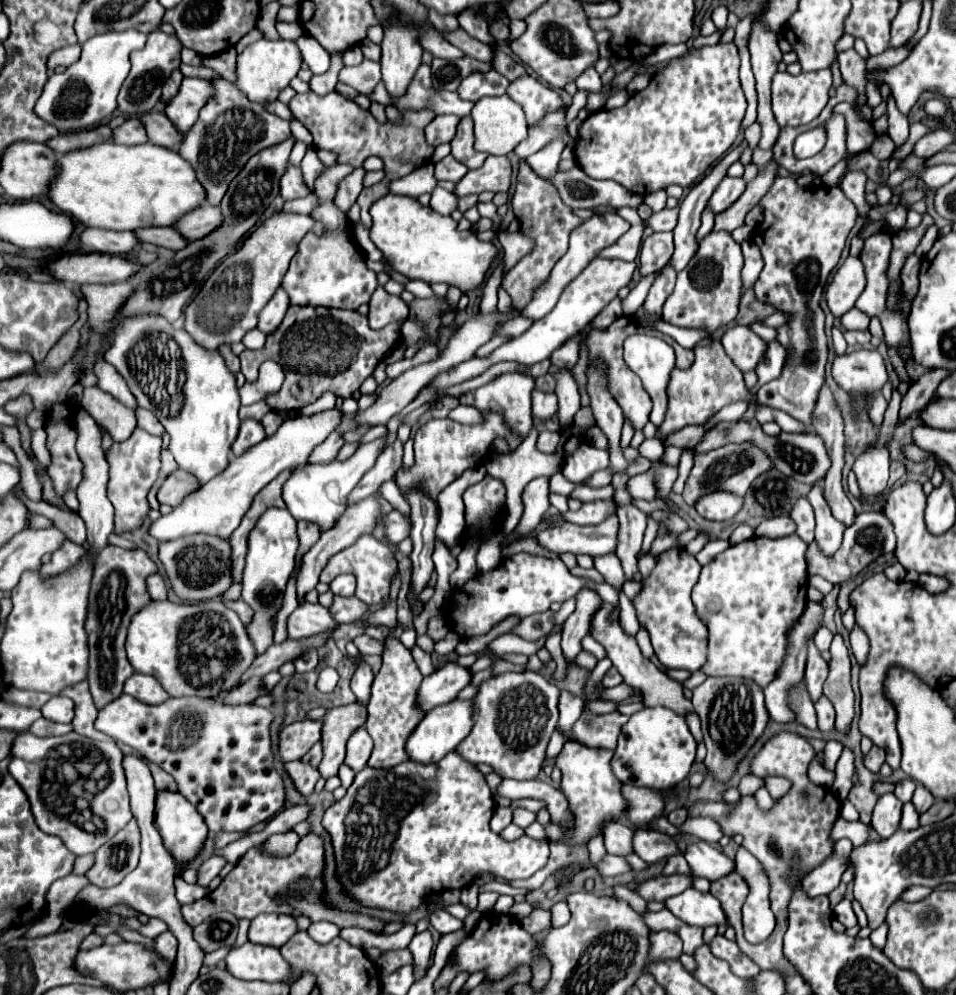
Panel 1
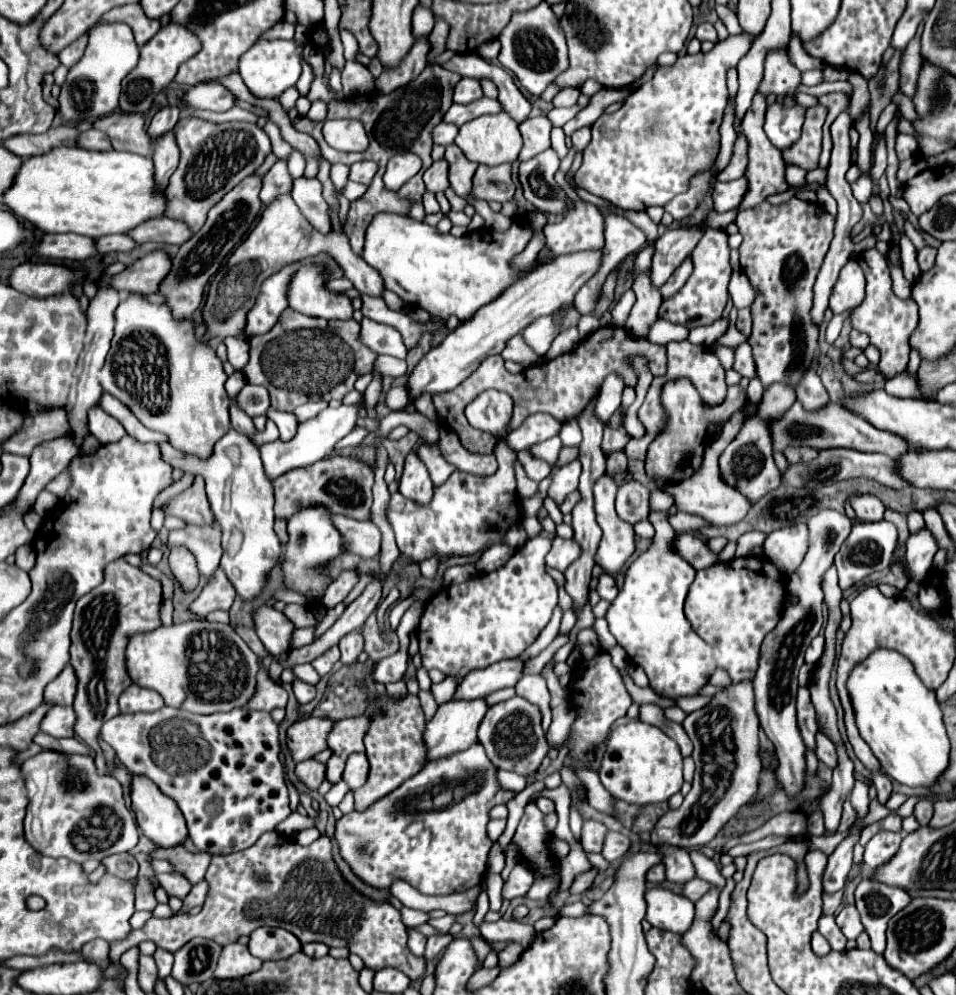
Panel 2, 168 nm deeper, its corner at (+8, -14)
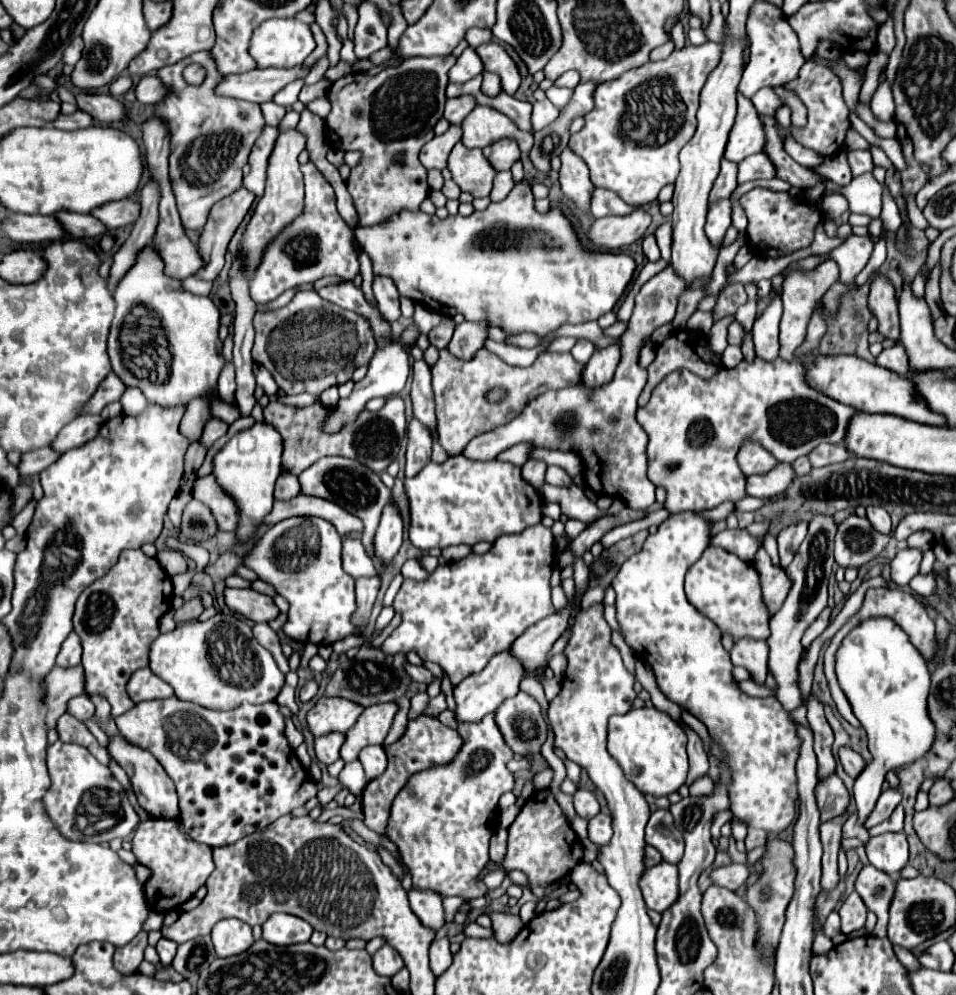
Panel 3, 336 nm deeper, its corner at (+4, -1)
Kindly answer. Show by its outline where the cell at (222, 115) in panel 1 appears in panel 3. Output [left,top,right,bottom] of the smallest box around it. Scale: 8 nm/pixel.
[154,51,264,231]

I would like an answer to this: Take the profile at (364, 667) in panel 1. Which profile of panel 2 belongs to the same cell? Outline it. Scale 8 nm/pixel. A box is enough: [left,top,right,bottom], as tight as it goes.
[338,630,364,666]

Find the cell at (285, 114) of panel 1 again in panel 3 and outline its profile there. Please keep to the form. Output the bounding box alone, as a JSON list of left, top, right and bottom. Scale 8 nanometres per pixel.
[134,73,164,105]

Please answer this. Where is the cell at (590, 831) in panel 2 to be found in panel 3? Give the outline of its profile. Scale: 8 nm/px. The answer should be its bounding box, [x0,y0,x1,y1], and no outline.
[574,789,600,819]

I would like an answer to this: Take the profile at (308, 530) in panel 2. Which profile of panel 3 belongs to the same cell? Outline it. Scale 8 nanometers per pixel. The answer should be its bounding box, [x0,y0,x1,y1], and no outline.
[242,517,356,645]

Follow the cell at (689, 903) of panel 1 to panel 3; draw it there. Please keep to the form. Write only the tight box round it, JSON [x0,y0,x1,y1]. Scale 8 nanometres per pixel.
[640,863,678,913]

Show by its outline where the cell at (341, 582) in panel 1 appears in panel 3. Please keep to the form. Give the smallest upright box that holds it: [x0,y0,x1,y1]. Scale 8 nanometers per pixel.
[342,535,378,577]

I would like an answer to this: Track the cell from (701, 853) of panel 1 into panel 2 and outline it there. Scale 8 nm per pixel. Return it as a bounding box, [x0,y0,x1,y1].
[656,844,696,882]

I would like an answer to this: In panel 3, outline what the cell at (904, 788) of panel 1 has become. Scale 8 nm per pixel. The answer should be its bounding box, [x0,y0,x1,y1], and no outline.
[868,805,904,835]

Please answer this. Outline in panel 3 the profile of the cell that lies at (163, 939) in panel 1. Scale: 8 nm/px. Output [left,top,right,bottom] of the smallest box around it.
[156,937,176,965]

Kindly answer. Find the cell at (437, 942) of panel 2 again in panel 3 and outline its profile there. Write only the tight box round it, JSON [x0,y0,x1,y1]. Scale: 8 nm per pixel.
[430,939,452,977]

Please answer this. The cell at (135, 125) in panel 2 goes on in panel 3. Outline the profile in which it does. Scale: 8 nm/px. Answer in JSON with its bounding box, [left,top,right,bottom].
[76,93,126,123]

